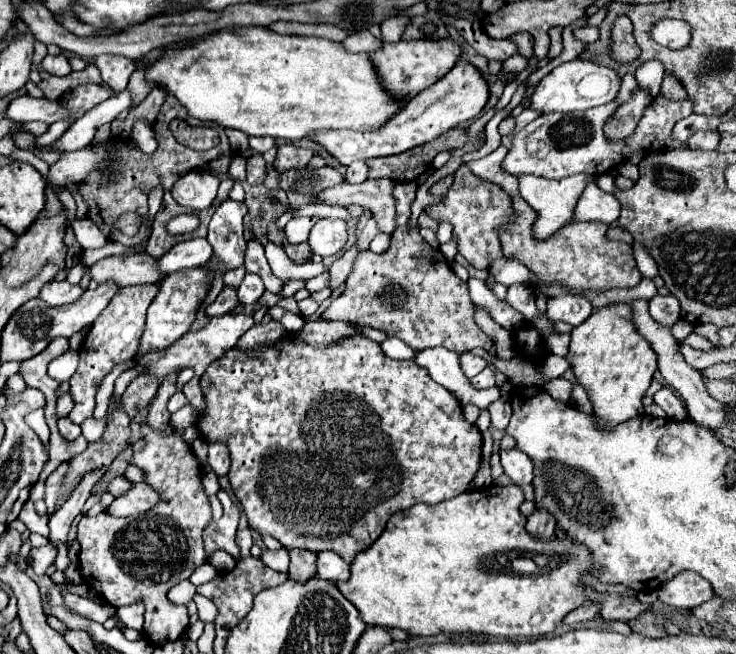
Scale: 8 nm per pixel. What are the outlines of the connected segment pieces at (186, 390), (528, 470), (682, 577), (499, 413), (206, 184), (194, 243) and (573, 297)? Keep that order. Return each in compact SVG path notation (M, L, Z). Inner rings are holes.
M193 376L193 378L183 386L183 394L185 394L185 398L187 398L197 410L205 408L205 398L203 398L203 392L201 392L199 378L197 378L197 376Z
M511 448L507 452L501 452L501 466L505 474L511 478L517 486L527 486L533 480L533 462L527 454L523 454L517 448Z
M681 572L669 582L663 582L657 594L663 604L675 608L695 608L713 596L713 588L699 574Z
M499 398L497 402L489 404L489 412L491 412L491 424L497 430L505 430L511 418L511 404L505 398Z
M195 170L181 176L173 184L171 194L179 206L199 212L199 210L207 210L213 204L217 196L217 186L219 186L219 178L215 178L209 172Z
M205 238L183 240L157 260L157 270L161 274L171 274L175 270L183 270L191 266L205 266L211 256L213 256L213 248Z
M563 294L557 298L547 298L547 316L553 322L567 322L571 326L581 324L591 316L591 304L577 294Z

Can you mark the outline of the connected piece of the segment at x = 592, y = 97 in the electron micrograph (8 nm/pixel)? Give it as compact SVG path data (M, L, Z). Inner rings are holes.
M571 60L555 70L551 70L537 86L531 96L529 108L539 114L551 114L551 112L575 112L575 110L589 110L601 104L611 102L621 86L621 78L605 66L585 62L585 60Z

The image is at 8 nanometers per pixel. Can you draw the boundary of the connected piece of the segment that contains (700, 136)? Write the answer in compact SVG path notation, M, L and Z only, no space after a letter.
M695 132L687 140L687 146L691 150L715 150L717 144L719 144L719 132Z

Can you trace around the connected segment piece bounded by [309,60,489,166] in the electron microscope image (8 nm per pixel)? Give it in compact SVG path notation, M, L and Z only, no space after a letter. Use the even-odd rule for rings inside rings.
M459 60L439 82L423 90L421 94L413 96L403 108L399 108L397 114L389 118L383 126L377 130L321 130L317 134L311 134L309 140L321 144L333 158L339 160L339 164L349 166L355 160L369 160L379 156L393 156L401 154L409 148L421 146L457 124L477 118L489 98L487 82L481 78L479 70L473 68L469 62Z

